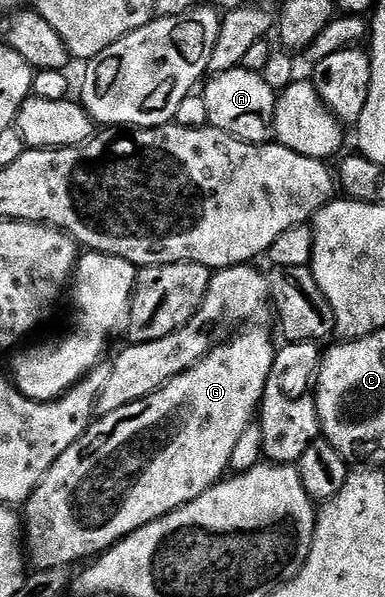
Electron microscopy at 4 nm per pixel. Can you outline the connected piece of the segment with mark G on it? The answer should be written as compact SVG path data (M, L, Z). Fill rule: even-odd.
M246 325L241 328L237 333L231 334L229 338L225 340L221 345L215 346L214 350L207 353L203 359L199 361L196 365L192 365L184 373L180 373L176 377L172 377L164 386L162 386L159 391L153 391L148 397L144 397L140 401L132 401L128 405L124 405L124 409L116 409L116 413L108 413L101 417L95 418L95 423L85 428L83 430L80 441L76 441L68 449L64 449L64 453L60 453L60 457L53 463L48 469L48 473L40 481L40 485L35 491L30 494L30 498L26 500L24 504L24 510L26 510L26 515L24 511L24 547L28 552L28 559L31 564L37 569L56 569L56 565L64 565L65 567L71 565L81 564L83 561L93 560L95 557L102 554L103 551L107 551L114 544L120 542L122 538L126 535L130 535L136 529L140 529L144 525L148 525L152 521L156 521L160 517L164 517L168 513L172 513L176 509L180 509L184 505L188 505L192 501L196 501L196 497L200 497L200 493L204 493L209 487L213 487L215 483L219 482L227 474L228 468L230 466L230 458L232 457L232 452L236 450L236 445L240 441L241 434L244 433L244 429L247 425L255 420L255 417L259 414L260 404L262 398L264 397L264 389L266 388L266 382L268 381L268 373L272 373L272 365L274 364L274 356L276 354L276 343L270 340L270 335L262 327L250 327L254 325Z

